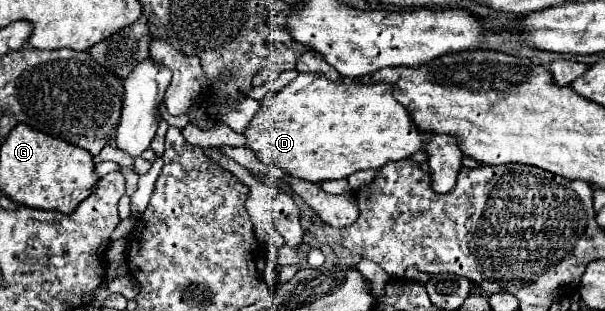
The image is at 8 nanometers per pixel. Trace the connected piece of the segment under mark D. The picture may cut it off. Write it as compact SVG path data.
M306 72L286 84L282 90L270 92L260 104L262 110L244 132L248 138L248 148L252 148L266 164L282 168L290 176L304 178L308 182L348 178L360 170L380 170L388 162L404 160L414 152L424 150L428 138L432 136L422 132L412 118L408 118L408 110L394 100L392 86L388 86L388 82L364 84L358 78L342 78L340 82L332 82L322 72Z

